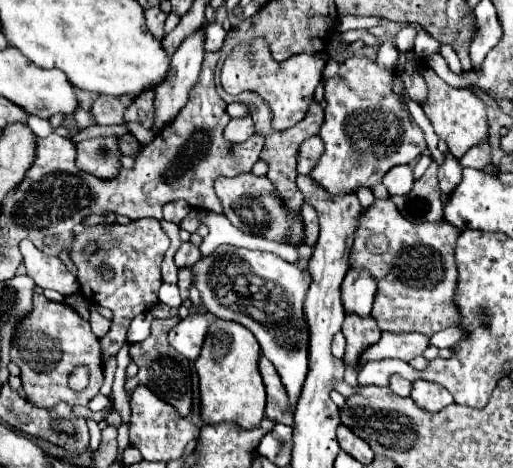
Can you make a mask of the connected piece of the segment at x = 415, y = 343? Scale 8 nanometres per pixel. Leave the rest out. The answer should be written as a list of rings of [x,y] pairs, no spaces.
[[[383,333],[379,343],[365,349],[361,359],[367,361],[381,361],[381,359],[403,359],[411,361],[417,355],[423,355],[423,351],[429,345],[429,337],[421,333],[409,333],[409,335],[389,335]]]

